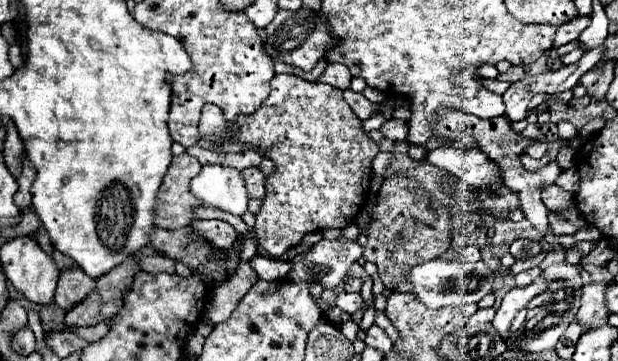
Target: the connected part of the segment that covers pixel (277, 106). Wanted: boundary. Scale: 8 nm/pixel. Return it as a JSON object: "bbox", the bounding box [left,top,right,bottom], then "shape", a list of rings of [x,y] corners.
{"bbox":[228,75,378,257],"shape":[[[276,75],[270,81],[270,87],[270,95],[262,107],[256,113],[238,119],[242,121],[240,131],[228,141],[250,143],[258,153],[276,163],[276,173],[266,177],[266,197],[256,213],[254,231],[260,247],[264,247],[268,255],[280,257],[290,247],[298,245],[306,233],[328,227],[344,229],[354,221],[370,191],[370,171],[372,159],[378,153],[378,143],[362,129],[362,121],[348,107],[340,89],[316,81],[304,81],[296,75]]]}

